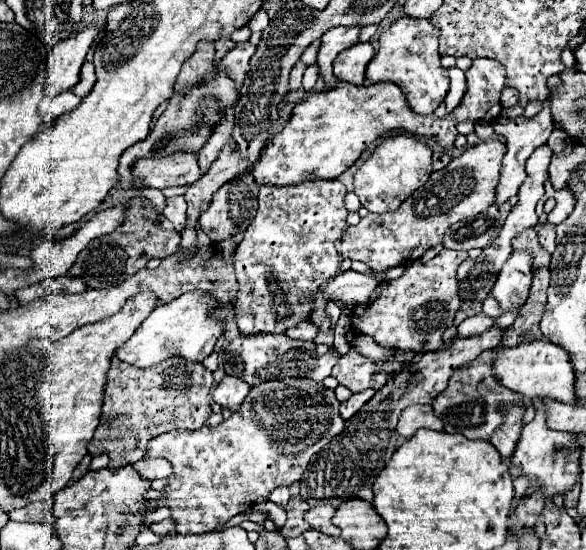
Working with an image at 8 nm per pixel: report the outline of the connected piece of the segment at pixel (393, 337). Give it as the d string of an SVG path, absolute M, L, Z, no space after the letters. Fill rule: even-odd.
M444 248L436 258L422 264L420 260L408 264L404 274L396 280L382 282L374 290L370 302L354 306L352 326L366 336L372 336L384 348L432 352L442 348L442 332L452 326L454 314L460 308L456 268L468 258L468 252Z

